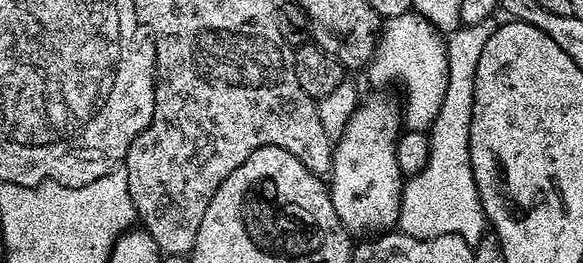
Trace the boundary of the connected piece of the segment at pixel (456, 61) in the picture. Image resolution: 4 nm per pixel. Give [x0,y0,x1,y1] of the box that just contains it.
[397,17,499,247]

